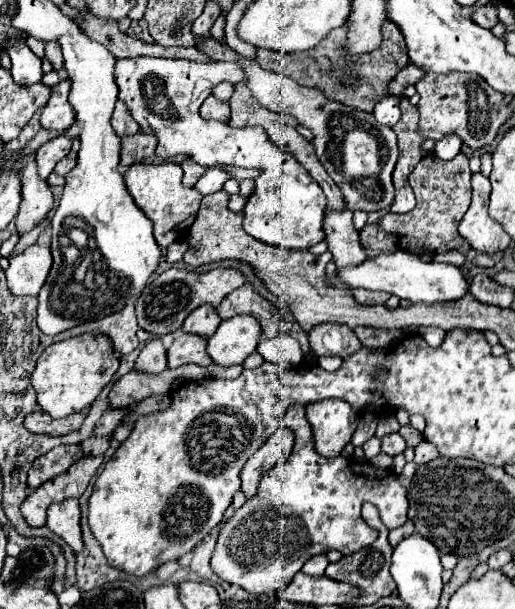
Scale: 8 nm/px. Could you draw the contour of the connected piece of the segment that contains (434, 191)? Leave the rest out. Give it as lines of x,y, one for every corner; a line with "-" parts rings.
459,152
453,160
441,160
435,154
427,154
409,174
409,184
417,196
417,206
407,214
387,212
379,218
377,226
391,232
399,240
399,248
413,254
439,254
447,250
459,250
467,254
469,242
457,232
461,218
471,204
471,170
469,158

